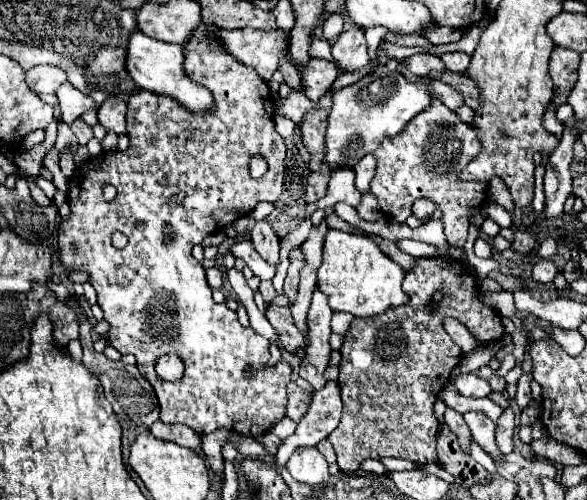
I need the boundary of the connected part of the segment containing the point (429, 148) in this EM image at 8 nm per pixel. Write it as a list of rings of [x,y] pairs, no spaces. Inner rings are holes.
[[[436,101],[436,103],[432,103],[432,107],[428,111],[422,111],[420,115],[416,115],[416,119],[412,119],[408,123],[408,127],[404,127],[404,131],[400,131],[400,135],[384,139],[380,143],[380,147],[372,153],[376,157],[376,175],[370,181],[370,191],[376,195],[380,209],[398,223],[404,223],[412,215],[412,205],[418,197],[432,199],[436,203],[438,211],[442,213],[440,221],[444,223],[446,243],[450,247],[460,249],[460,247],[464,247],[466,237],[468,237],[470,209],[474,205],[482,205],[486,201],[486,185],[484,183],[458,181],[460,167],[464,167],[464,163],[468,163],[472,157],[476,157],[476,151],[480,151],[480,143],[478,143],[472,127],[462,123],[454,111],[450,111],[446,105]]]

